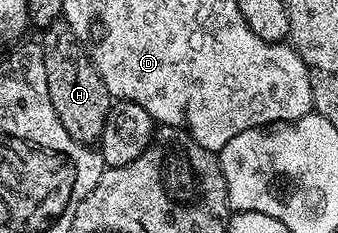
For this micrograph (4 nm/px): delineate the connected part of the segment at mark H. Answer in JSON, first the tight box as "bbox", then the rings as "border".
{"bbox":[42,21,113,144],"border":[[[57,21],[46,27],[42,34],[45,72],[53,109],[65,126],[65,132],[69,132],[73,140],[84,144],[98,143],[113,105],[112,96],[105,88],[105,80],[99,75],[89,50],[79,43],[82,42],[80,35],[70,24]]]}

